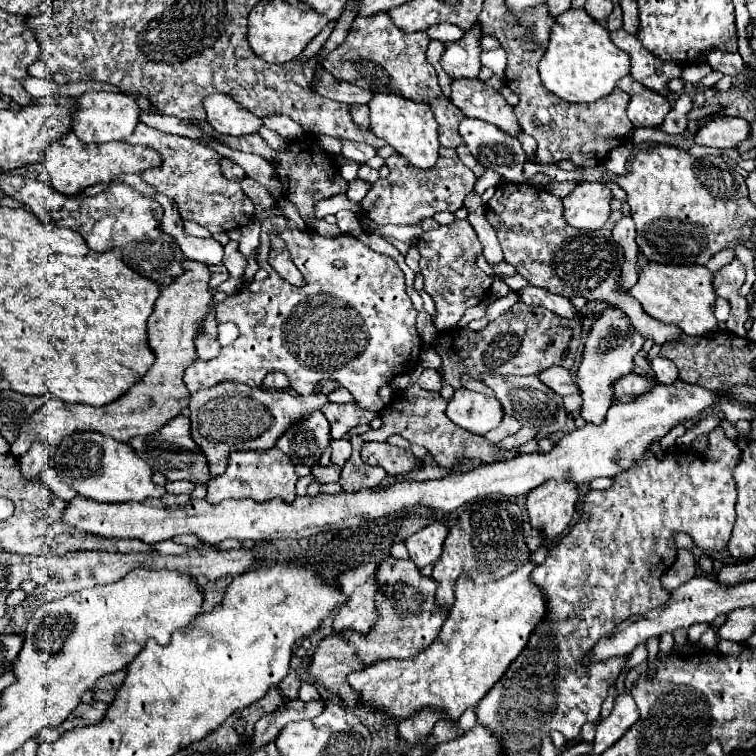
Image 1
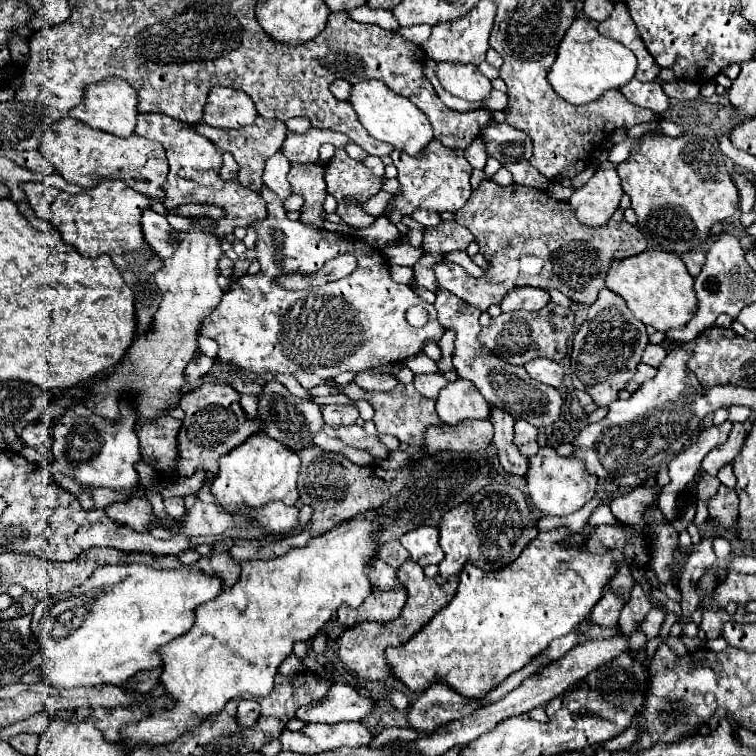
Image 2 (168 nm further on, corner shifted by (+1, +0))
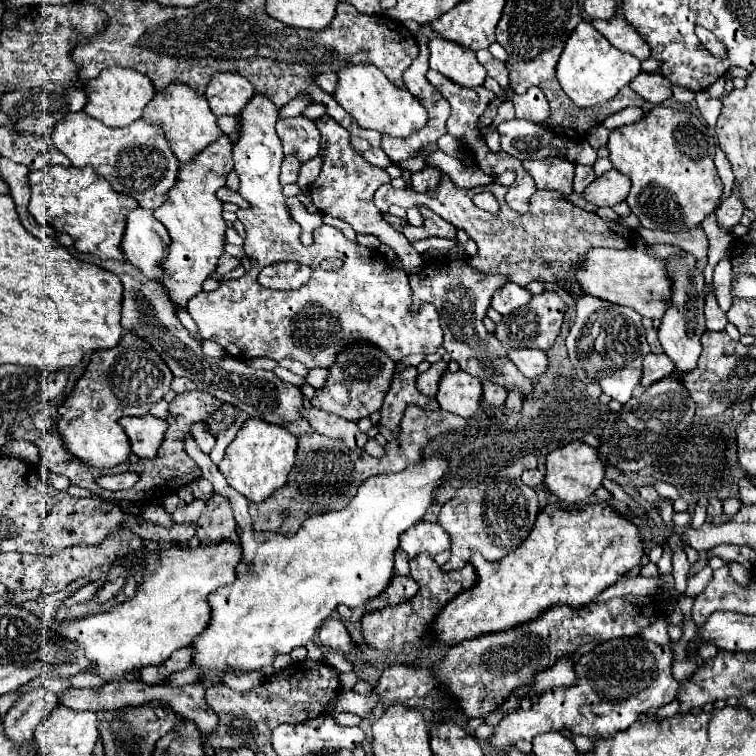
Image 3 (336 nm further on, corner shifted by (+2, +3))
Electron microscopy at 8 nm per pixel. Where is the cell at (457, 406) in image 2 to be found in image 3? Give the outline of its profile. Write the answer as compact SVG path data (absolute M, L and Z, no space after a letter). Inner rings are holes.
M458 370L454 374L446 372L440 380L436 400L442 410L448 410L462 418L470 418L480 408L482 384L464 370Z

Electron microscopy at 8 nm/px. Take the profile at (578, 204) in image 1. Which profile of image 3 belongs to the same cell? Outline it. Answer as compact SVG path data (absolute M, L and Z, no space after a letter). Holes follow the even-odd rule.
M614 168L596 178L588 188L584 190L584 200L594 206L614 206L622 200L626 200L630 190L630 178L616 172Z

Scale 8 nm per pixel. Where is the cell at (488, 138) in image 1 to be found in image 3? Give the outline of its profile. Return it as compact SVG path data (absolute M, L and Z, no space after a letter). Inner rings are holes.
M508 120L508 122L502 122L498 126L498 134L500 134L500 144L502 144L502 150L508 152L510 156L518 158L518 160L528 160L528 158L548 158L548 156L558 156L558 158L566 158L574 164L594 164L596 162L596 150L584 140L584 138L578 138L578 140L572 140L572 138L566 138L566 136L558 136L554 134L552 130L540 126L540 124L534 124L530 120Z

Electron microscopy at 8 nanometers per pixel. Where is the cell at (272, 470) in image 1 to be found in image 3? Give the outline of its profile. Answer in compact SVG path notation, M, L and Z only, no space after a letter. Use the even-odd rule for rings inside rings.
M250 418L238 430L236 438L228 444L224 460L218 464L218 468L228 480L228 484L236 488L240 494L244 494L250 502L264 502L278 488L286 486L288 474L294 466L294 454L296 454L296 436L292 436L288 430L276 424Z

